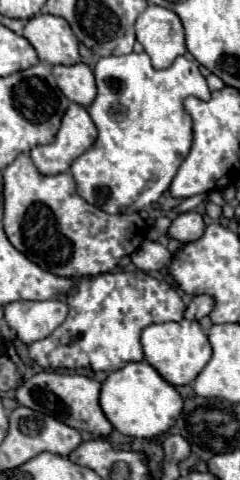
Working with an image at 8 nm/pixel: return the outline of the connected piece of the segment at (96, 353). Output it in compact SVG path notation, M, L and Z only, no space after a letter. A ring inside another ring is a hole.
M136 270L136 272L106 272L90 278L82 278L78 284L78 292L66 298L68 302L68 318L62 326L58 326L50 336L36 340L30 344L30 358L40 364L42 368L92 368L98 370L118 370L126 362L140 362L144 360L144 350L140 344L140 334L146 326L154 322L180 322L184 318L186 304L178 288L168 284L166 280L152 278L150 274Z

